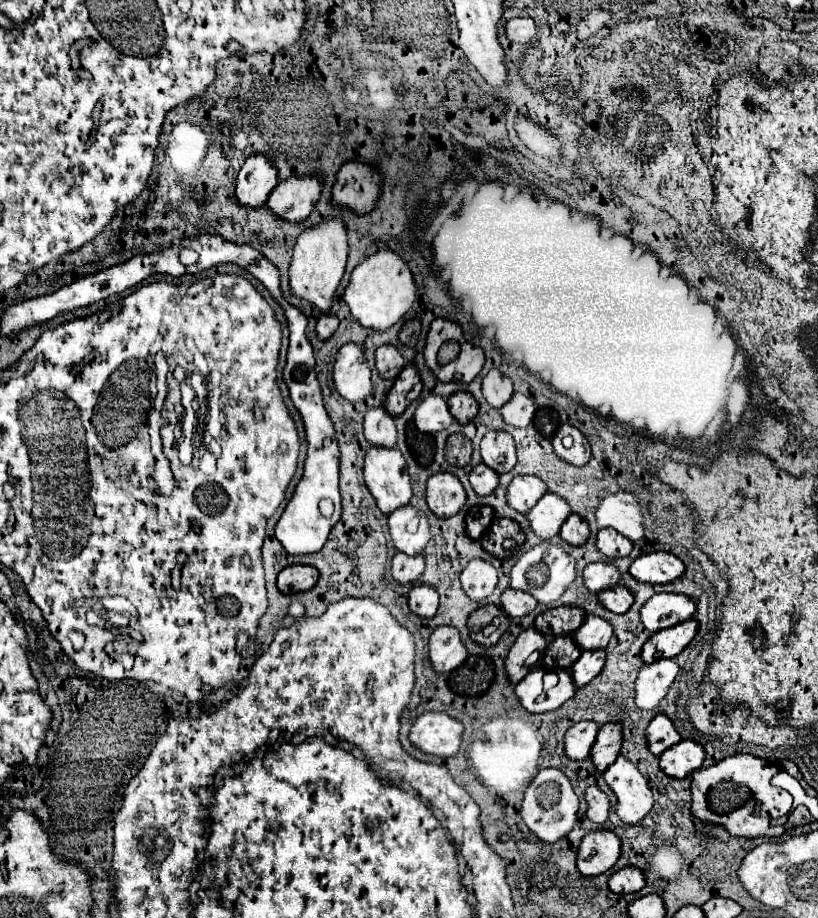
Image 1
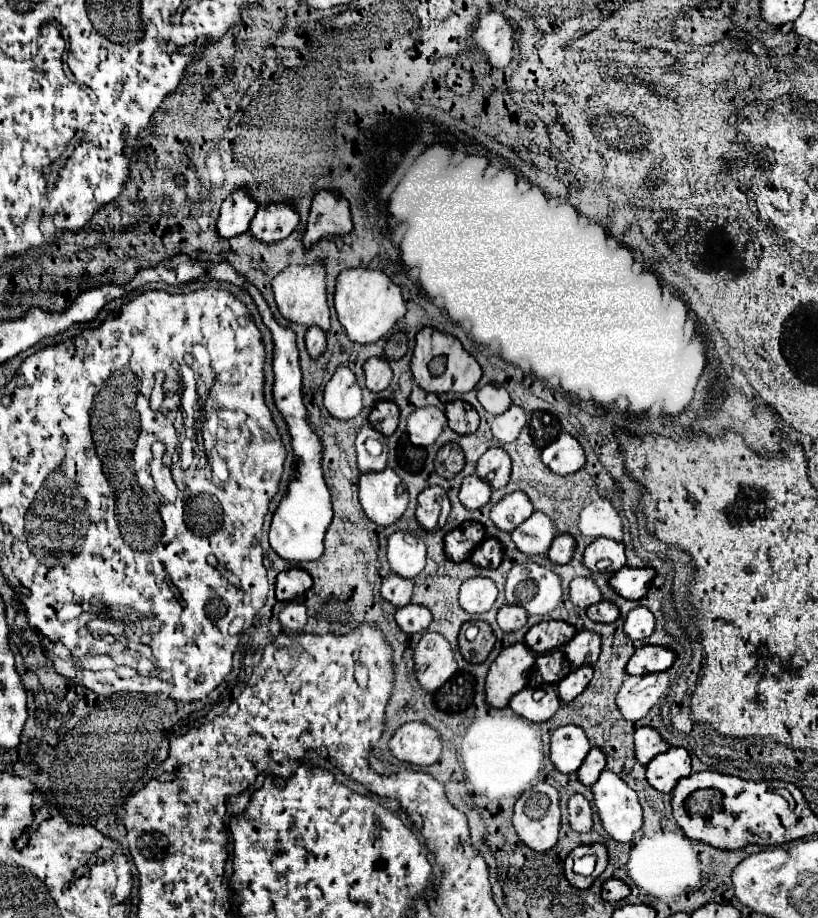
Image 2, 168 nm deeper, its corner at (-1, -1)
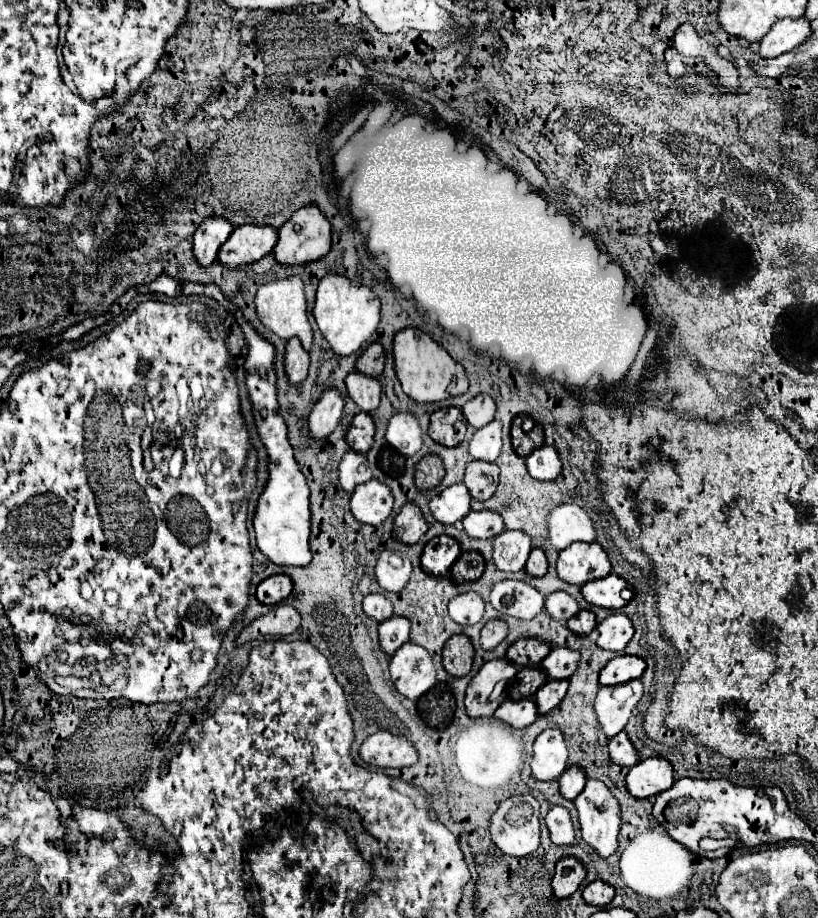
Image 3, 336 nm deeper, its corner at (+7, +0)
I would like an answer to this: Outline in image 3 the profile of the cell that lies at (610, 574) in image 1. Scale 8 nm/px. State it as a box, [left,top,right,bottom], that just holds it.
[544,591,580,621]

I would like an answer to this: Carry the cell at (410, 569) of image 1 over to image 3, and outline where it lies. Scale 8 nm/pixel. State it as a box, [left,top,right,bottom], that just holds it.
[362,593,394,623]

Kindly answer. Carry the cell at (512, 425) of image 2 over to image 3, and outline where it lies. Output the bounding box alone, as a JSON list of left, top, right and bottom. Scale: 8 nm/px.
[468,421,502,463]

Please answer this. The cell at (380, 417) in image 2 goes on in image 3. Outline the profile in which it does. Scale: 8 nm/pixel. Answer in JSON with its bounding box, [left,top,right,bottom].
[344,413,374,453]

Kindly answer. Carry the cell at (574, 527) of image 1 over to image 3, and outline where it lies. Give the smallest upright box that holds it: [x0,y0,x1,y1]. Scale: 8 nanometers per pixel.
[524,549,548,577]

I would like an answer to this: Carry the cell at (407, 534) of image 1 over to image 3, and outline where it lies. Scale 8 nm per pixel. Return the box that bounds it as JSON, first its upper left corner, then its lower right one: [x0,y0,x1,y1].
[374,551,412,593]

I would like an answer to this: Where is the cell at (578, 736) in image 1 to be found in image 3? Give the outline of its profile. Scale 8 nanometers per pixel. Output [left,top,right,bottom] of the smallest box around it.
[530,729,568,781]

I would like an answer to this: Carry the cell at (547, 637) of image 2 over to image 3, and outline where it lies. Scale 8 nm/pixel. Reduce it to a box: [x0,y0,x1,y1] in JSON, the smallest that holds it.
[506,639,550,667]

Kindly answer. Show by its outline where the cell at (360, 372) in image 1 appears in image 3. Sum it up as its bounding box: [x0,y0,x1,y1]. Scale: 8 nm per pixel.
[308,389,344,441]

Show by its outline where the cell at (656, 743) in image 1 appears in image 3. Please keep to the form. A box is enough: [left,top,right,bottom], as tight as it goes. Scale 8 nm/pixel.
[608,731,638,767]

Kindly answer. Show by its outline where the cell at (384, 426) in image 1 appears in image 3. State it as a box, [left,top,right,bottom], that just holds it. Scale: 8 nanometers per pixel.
[338,451,372,493]

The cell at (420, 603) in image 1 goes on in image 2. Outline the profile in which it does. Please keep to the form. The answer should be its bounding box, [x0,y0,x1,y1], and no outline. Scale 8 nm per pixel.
[396,602,432,634]

